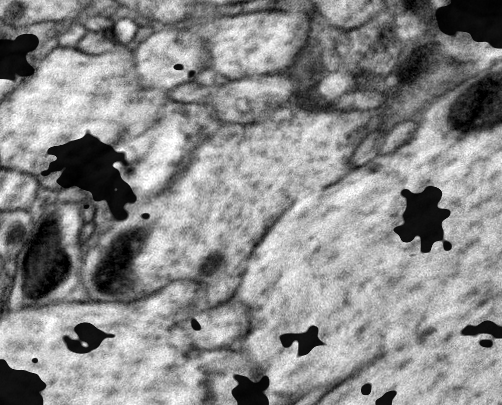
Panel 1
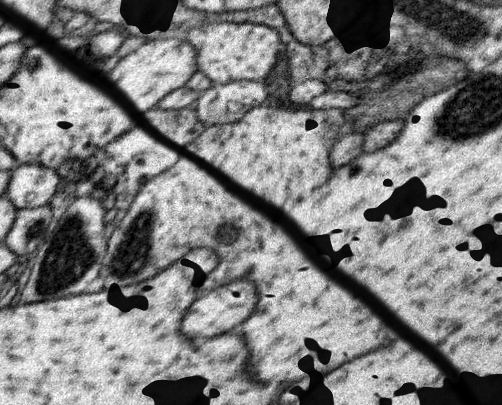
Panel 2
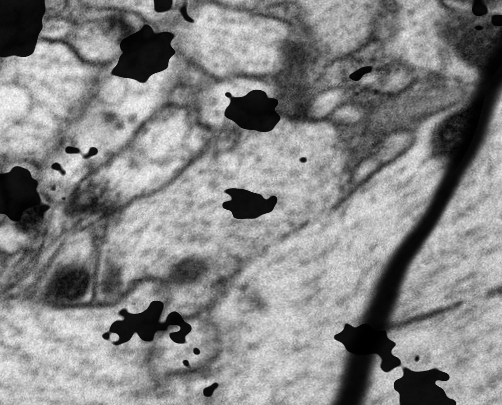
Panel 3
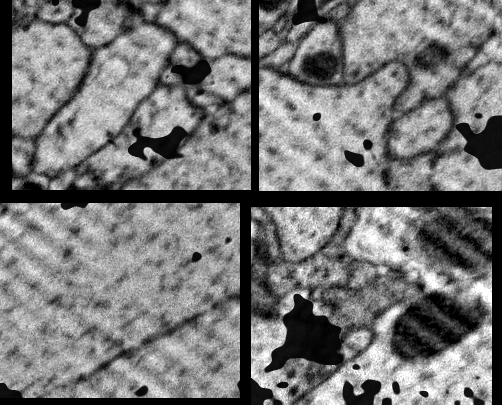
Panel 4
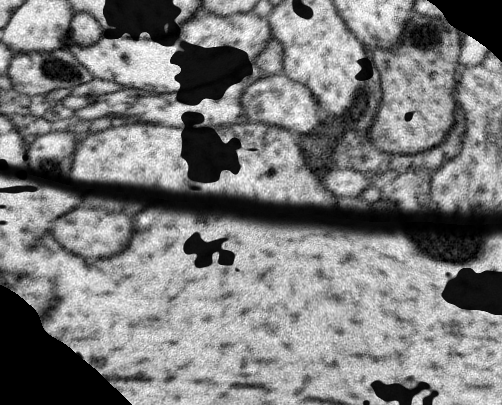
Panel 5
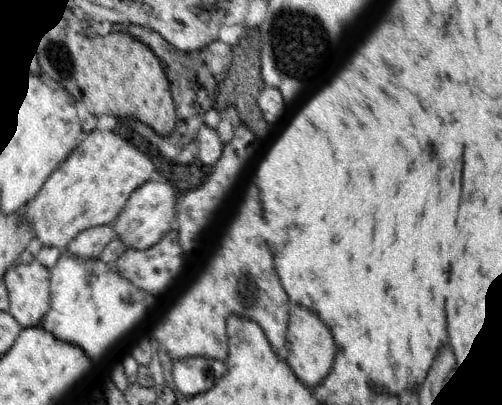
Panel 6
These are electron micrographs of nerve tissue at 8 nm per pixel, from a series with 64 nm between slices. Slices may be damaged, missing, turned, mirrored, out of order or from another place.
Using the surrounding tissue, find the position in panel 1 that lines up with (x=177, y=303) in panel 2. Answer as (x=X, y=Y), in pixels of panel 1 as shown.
(x=163, y=321)

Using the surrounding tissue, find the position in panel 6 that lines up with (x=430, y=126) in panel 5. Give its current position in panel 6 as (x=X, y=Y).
(x=141, y=52)

